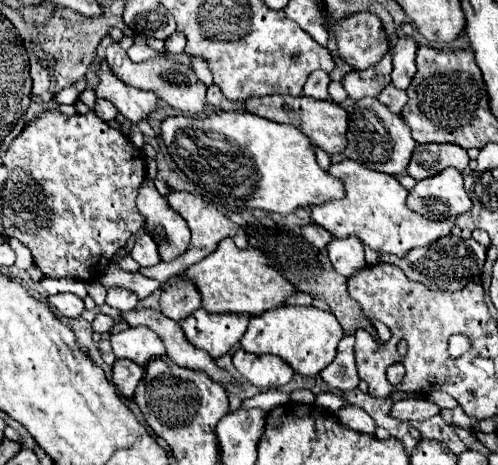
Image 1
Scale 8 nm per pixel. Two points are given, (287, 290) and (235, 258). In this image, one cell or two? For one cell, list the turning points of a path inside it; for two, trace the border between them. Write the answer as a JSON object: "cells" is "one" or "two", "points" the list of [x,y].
{"cells":"one","points":[[273,289]]}

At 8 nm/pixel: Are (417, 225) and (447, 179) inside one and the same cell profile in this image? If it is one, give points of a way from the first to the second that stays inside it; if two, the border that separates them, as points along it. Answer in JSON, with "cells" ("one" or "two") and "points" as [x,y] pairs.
{"cells":"two","points":[[409,191],[406,200],[408,208],[425,216],[428,220],[444,221],[446,218],[450,218],[450,216],[460,215]]}

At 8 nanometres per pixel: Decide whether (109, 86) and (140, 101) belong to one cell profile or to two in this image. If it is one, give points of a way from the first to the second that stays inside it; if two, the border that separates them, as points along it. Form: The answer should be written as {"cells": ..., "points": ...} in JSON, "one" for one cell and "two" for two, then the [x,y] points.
{"cells":"one","points":[[132,99]]}

